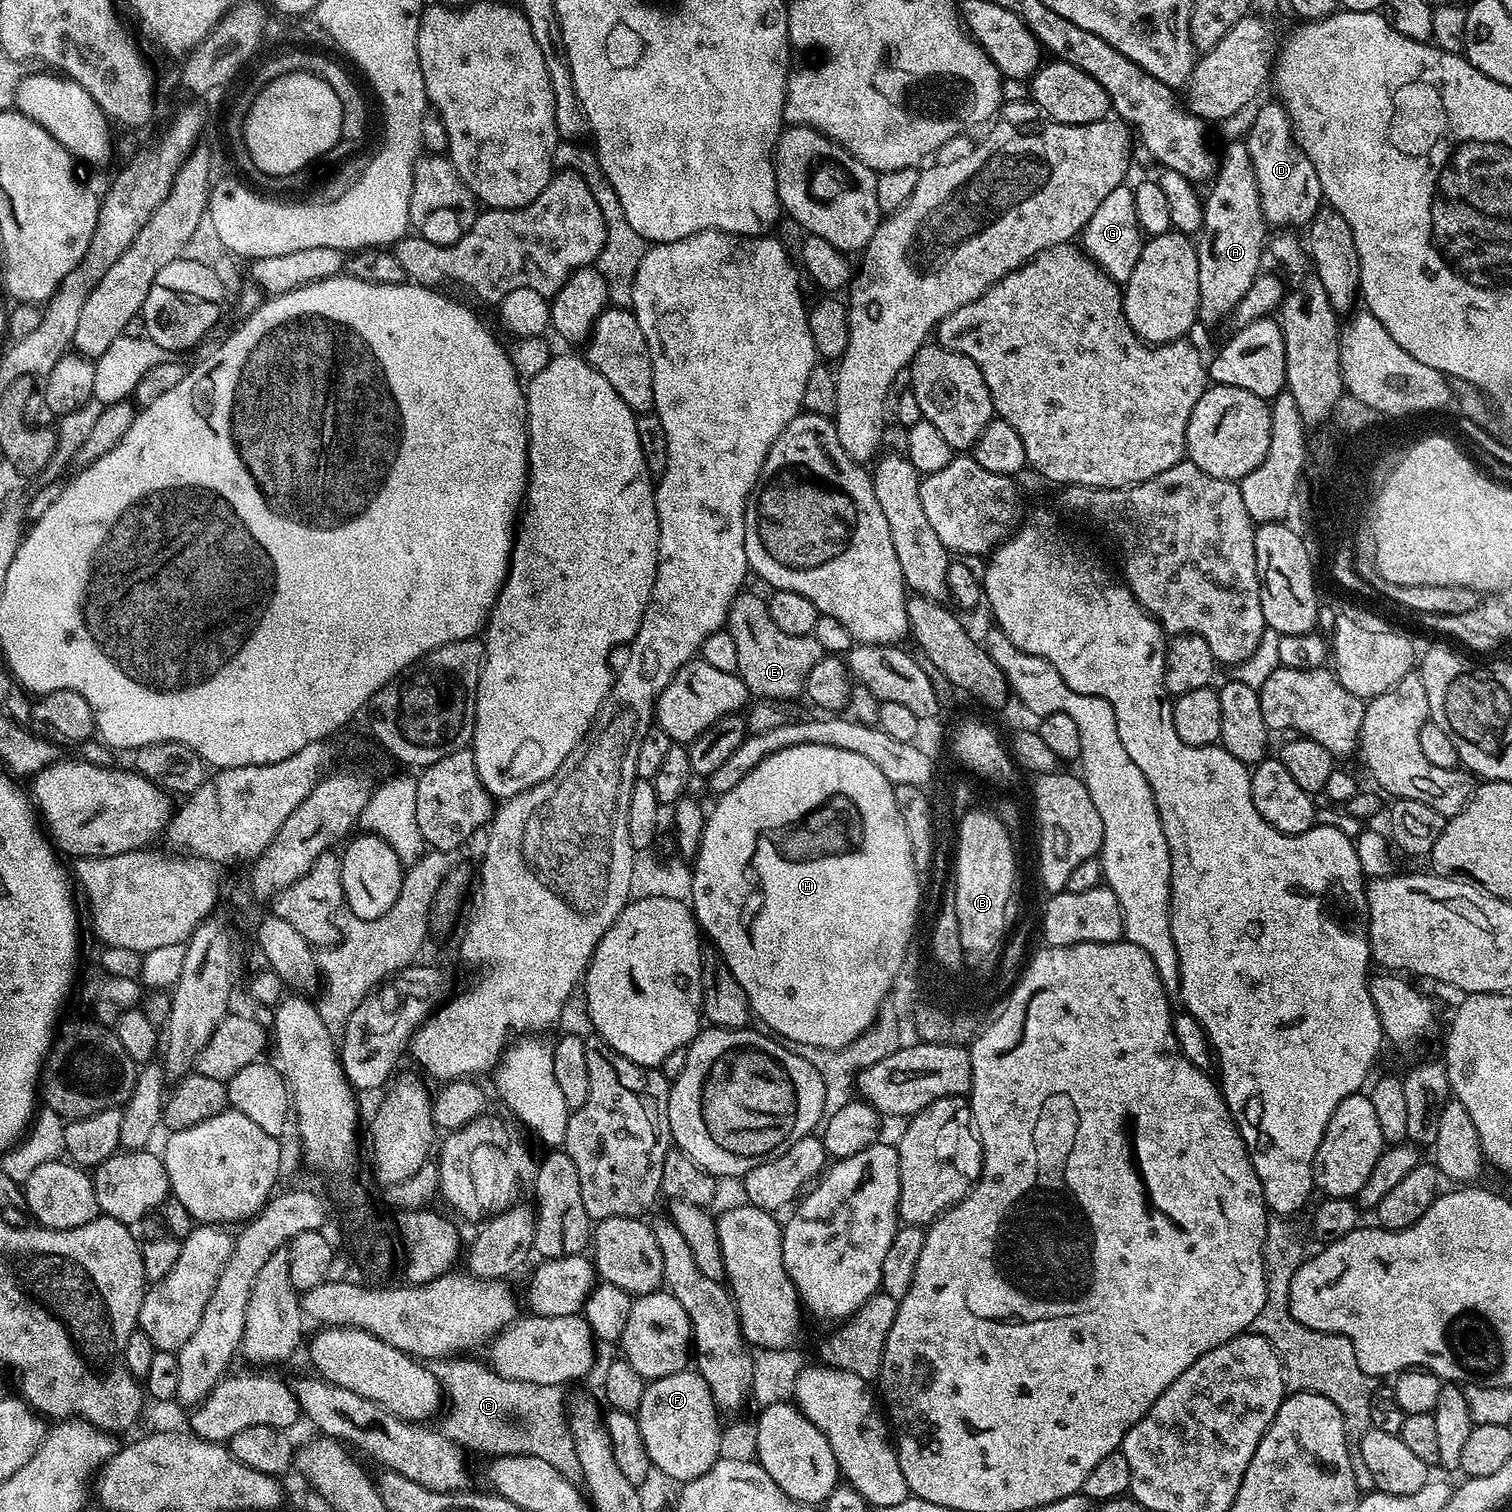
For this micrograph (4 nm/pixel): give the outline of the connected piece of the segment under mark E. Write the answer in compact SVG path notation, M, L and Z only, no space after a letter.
M741 590L728 607L726 631L734 638L738 653L738 675L753 697L762 700L789 702L803 693L804 683L814 666L825 655L818 638L786 634L770 618L768 601L762 595L755 596L749 590Z

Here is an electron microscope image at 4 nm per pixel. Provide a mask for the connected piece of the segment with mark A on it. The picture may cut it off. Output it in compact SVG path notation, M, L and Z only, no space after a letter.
M1243 139L1232 140L1224 148L1215 169L1212 189L1204 201L1204 226L1198 233L1198 290L1200 291L1199 319L1216 324L1227 317L1261 275L1260 259L1266 256L1266 225L1254 166L1250 162L1248 145Z

